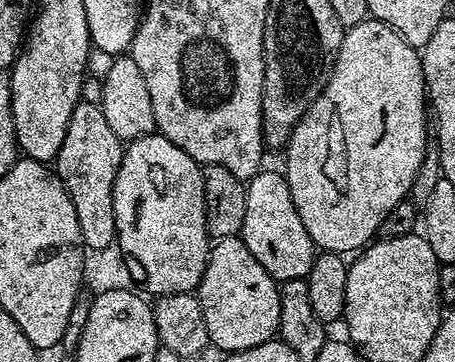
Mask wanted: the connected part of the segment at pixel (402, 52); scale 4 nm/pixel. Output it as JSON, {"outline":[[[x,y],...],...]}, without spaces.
{"outline":[[[366,18],[354,28],[348,29],[327,86],[321,91],[319,98],[315,98],[315,102],[307,110],[307,114],[303,114],[303,118],[294,126],[293,133],[289,135],[289,143],[283,149],[283,155],[286,156],[283,175],[289,183],[295,210],[299,214],[299,218],[303,218],[303,226],[307,226],[307,234],[320,251],[350,254],[349,252],[356,253],[358,250],[364,249],[380,233],[383,218],[387,218],[387,214],[391,214],[391,210],[395,210],[395,206],[399,206],[401,201],[410,195],[412,183],[419,172],[419,166],[424,156],[426,111],[425,75],[421,69],[418,49],[412,48],[400,34],[391,26],[384,24],[382,20]]]}

